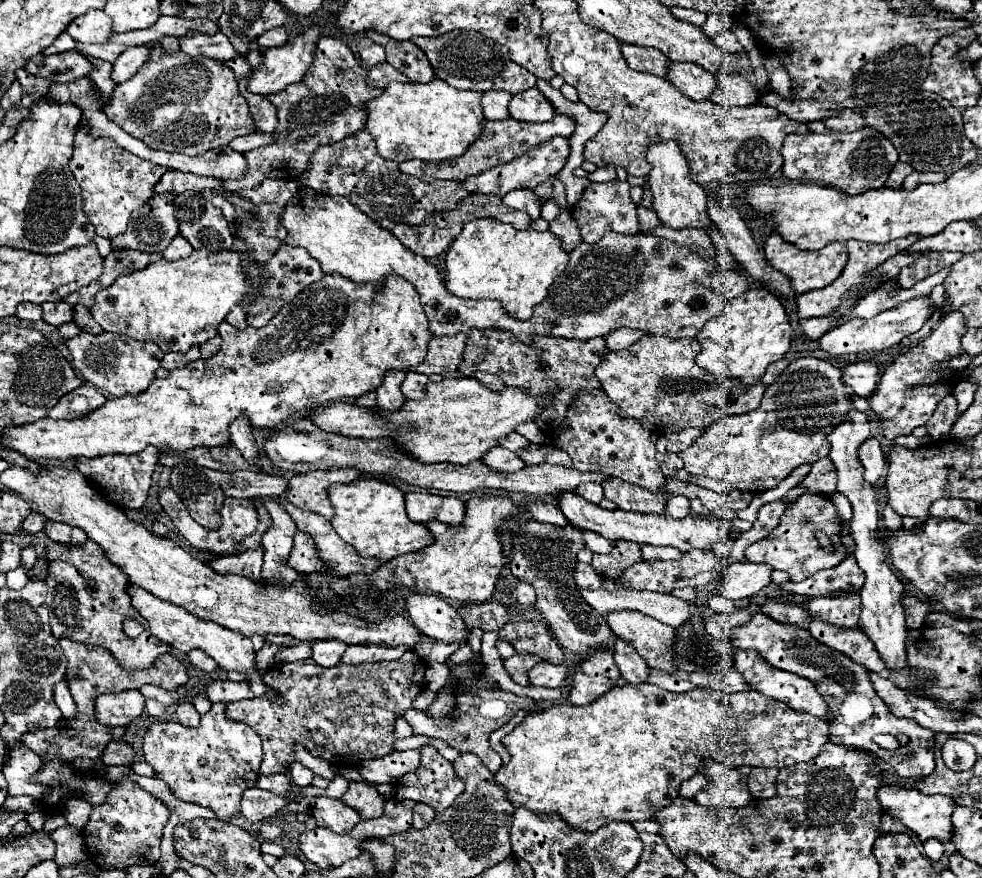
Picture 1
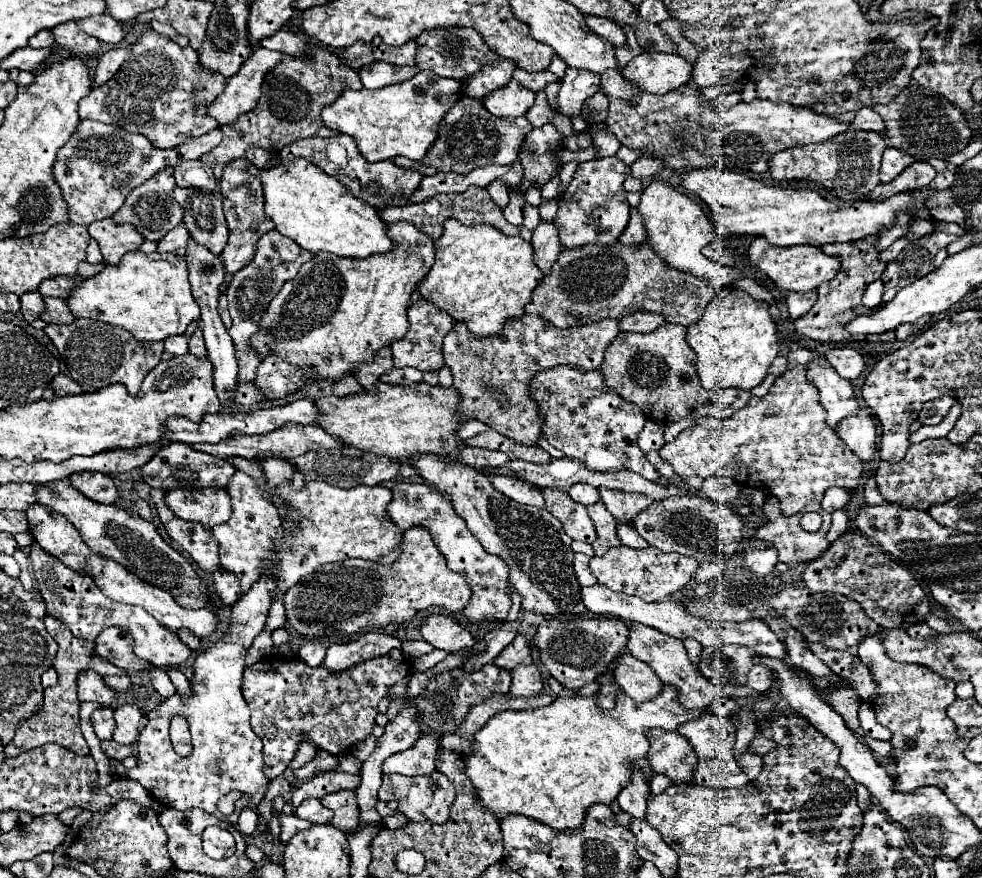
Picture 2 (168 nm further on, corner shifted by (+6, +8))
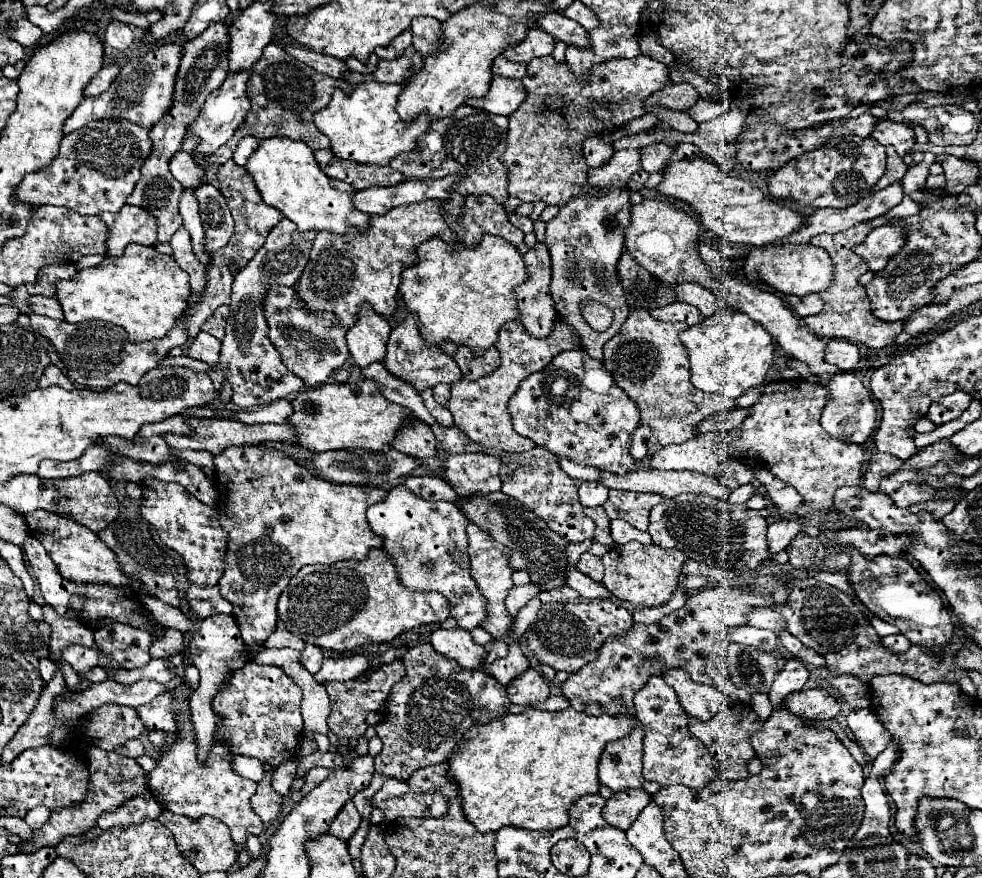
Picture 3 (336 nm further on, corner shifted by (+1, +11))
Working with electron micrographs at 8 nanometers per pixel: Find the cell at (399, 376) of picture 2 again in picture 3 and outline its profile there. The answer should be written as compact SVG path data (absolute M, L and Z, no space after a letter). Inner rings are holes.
M383 362L379 364L369 364L367 368L363 368L363 376L365 378L373 378L379 382L379 386L383 388L383 396L387 396L391 402L397 402L397 404L403 404L407 408L411 408L415 412L415 416L419 416L423 422L427 424L433 424L435 418L429 414L429 410L423 406L423 400L421 400L421 394L411 386L407 384L405 380L393 376L385 366Z

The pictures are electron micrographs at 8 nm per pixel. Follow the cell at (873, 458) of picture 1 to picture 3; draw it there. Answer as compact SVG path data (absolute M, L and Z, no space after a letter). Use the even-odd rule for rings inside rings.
M843 372L843 374L835 376L835 380L831 380L829 402L821 414L821 426L833 438L843 440L843 442L865 444L873 436L873 432L877 430L877 406L871 400L869 390L861 384L859 378Z

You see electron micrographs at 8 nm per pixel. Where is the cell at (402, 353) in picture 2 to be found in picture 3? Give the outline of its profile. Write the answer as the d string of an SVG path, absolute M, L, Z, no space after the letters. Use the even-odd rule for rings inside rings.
M409 312L407 318L391 330L389 342L387 342L387 356L385 356L383 364L385 364L385 368L389 368L389 372L407 380L419 392L423 392L425 388L433 388L439 382L453 384L455 380L461 378L461 370L459 370L457 362L453 358L445 356L433 344L427 344L427 340L419 334L419 316L415 312Z

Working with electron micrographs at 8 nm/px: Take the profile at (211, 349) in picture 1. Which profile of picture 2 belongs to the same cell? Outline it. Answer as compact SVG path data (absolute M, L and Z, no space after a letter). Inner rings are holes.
M196 329L190 337L190 353L196 357L206 357L206 347L204 347L204 339L202 339L202 329Z

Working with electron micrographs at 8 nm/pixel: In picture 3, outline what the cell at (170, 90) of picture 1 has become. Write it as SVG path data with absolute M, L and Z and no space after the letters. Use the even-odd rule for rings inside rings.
M175 42L145 46L143 50L139 50L135 58L127 60L117 78L111 82L109 90L105 90L101 96L89 96L87 100L83 100L83 104L79 104L79 108L75 108L75 112L63 126L65 134L103 118L121 118L151 130L163 116L167 116L167 112L173 106L175 78L179 72L181 58L183 58L183 46Z

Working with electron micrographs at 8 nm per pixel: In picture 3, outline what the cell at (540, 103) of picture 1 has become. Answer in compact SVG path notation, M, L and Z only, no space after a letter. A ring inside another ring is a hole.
M493 78L489 92L483 98L473 98L469 104L493 112L509 116L513 114L519 104L527 98L527 90L523 88L521 80L507 80L507 78Z

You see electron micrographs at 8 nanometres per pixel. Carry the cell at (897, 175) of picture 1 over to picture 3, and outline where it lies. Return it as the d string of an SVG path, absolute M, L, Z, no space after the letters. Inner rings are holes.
M887 148L887 172L881 176L879 184L875 184L875 190L885 188L887 184L893 184L895 180L901 180L907 172L907 164L903 162L903 158L895 152L895 148Z

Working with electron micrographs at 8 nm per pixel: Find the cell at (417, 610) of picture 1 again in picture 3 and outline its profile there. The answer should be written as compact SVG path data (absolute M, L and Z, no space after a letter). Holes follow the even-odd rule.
M435 628L431 632L431 644L437 652L457 660L463 668L479 668L481 660L487 656L485 648L475 644L471 634L463 628Z

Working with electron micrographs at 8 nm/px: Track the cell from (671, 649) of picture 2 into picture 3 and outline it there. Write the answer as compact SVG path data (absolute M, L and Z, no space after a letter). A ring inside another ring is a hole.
M669 668L663 672L663 680L675 688L683 710L699 720L709 720L715 712L729 706L723 692L709 684L693 682L685 668Z

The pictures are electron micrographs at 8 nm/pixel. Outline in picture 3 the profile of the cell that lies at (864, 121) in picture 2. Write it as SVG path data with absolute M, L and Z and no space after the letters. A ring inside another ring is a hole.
M877 120L871 136L877 138L883 146L889 146L889 144L895 146L899 156L909 152L915 144L913 128L901 122L893 122L893 120Z

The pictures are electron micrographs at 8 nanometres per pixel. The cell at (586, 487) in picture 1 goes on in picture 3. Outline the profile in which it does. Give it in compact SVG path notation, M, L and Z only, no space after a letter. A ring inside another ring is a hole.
M581 482L579 500L583 506L601 506L607 500L607 488L597 482Z

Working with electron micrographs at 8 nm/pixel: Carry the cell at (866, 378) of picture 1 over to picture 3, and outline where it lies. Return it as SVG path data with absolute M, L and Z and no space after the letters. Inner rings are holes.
M829 340L825 358L829 364L835 364L839 370L849 372L859 364L859 348L845 340Z

